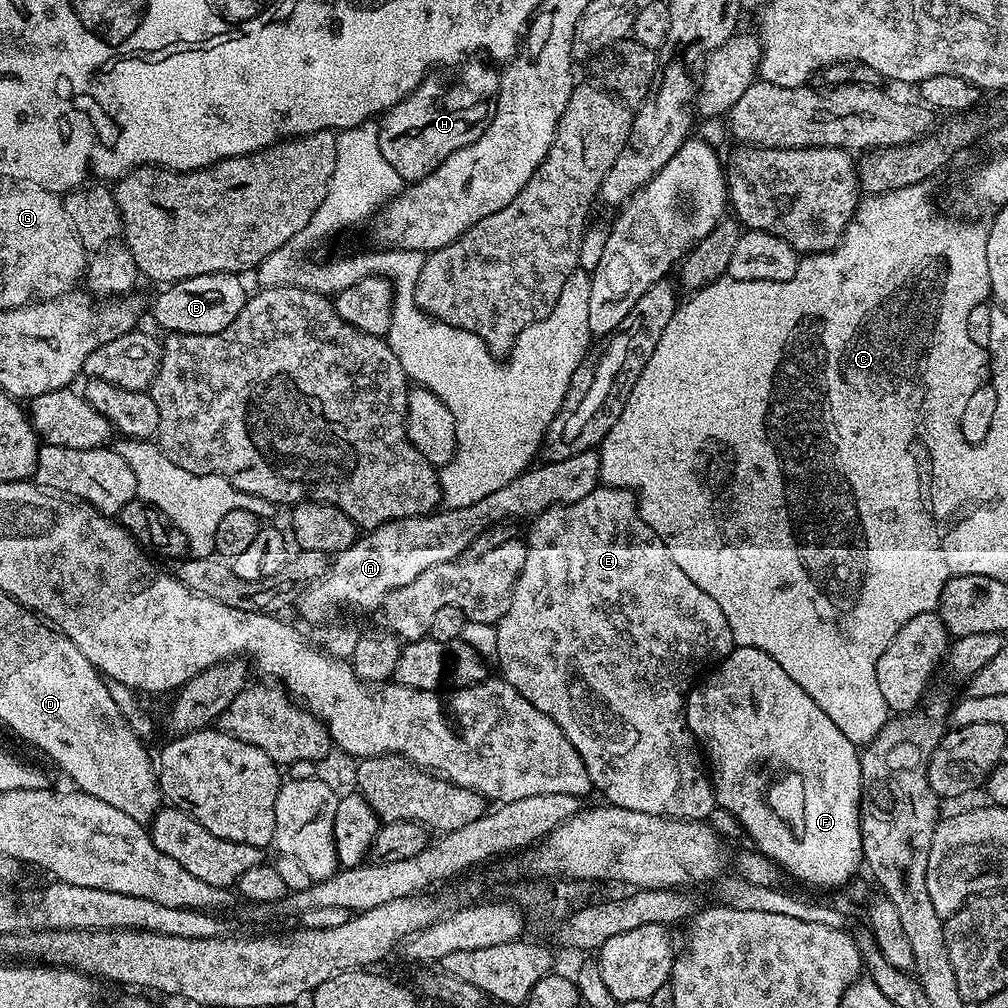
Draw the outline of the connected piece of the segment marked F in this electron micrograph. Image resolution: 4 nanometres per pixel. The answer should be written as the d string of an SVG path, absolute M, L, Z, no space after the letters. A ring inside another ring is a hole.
M733 647L732 653L725 660L719 661L689 692L684 709L688 729L692 731L692 736L706 757L717 805L738 818L744 827L745 837L752 836L751 843L756 851L775 862L785 877L792 879L793 876L800 884L809 884L812 888L844 888L856 876L855 872L862 868L864 858L860 833L860 752L857 745L852 744L850 738L846 738L846 734L834 726L834 722L830 722L822 706L818 706L814 698L810 698L810 694L806 694L806 690L802 690L802 686L798 686L798 682L794 682L794 678L790 678L790 674L786 674L786 670L782 670L774 658L770 658L770 654L766 654L766 650Z

